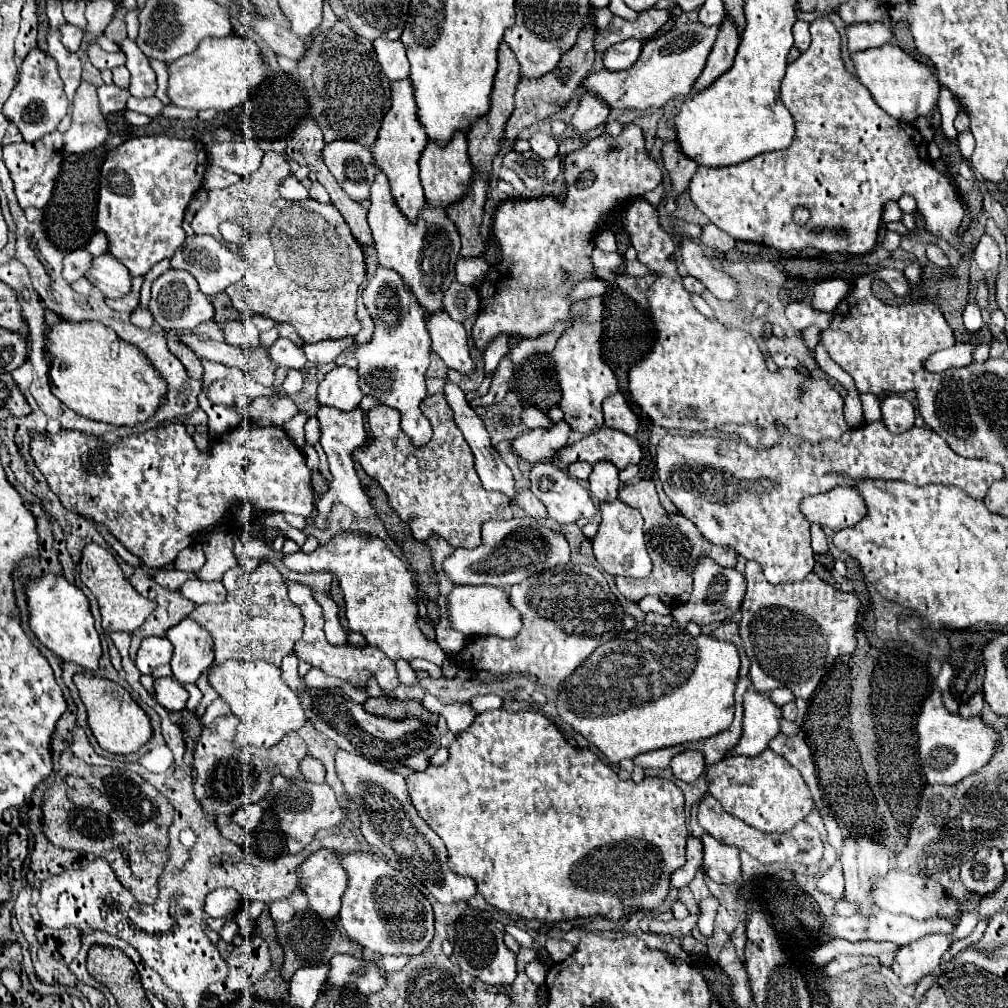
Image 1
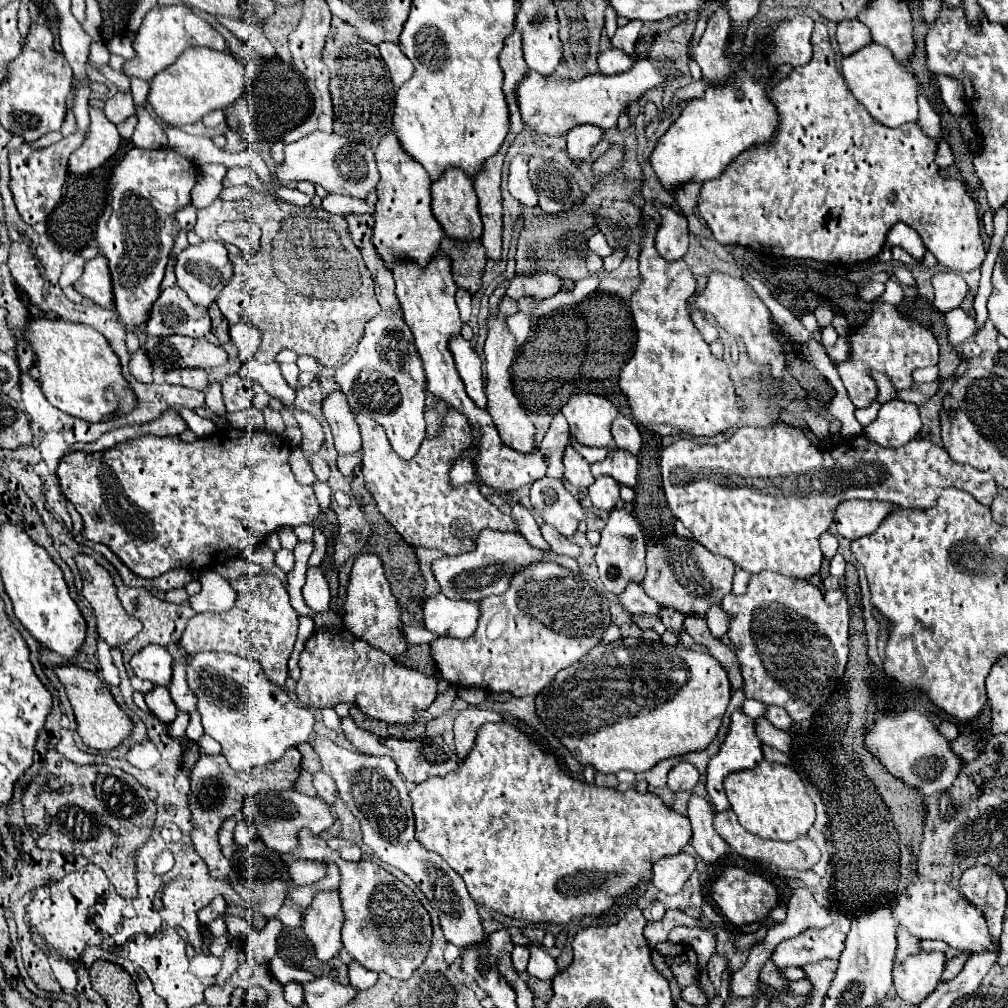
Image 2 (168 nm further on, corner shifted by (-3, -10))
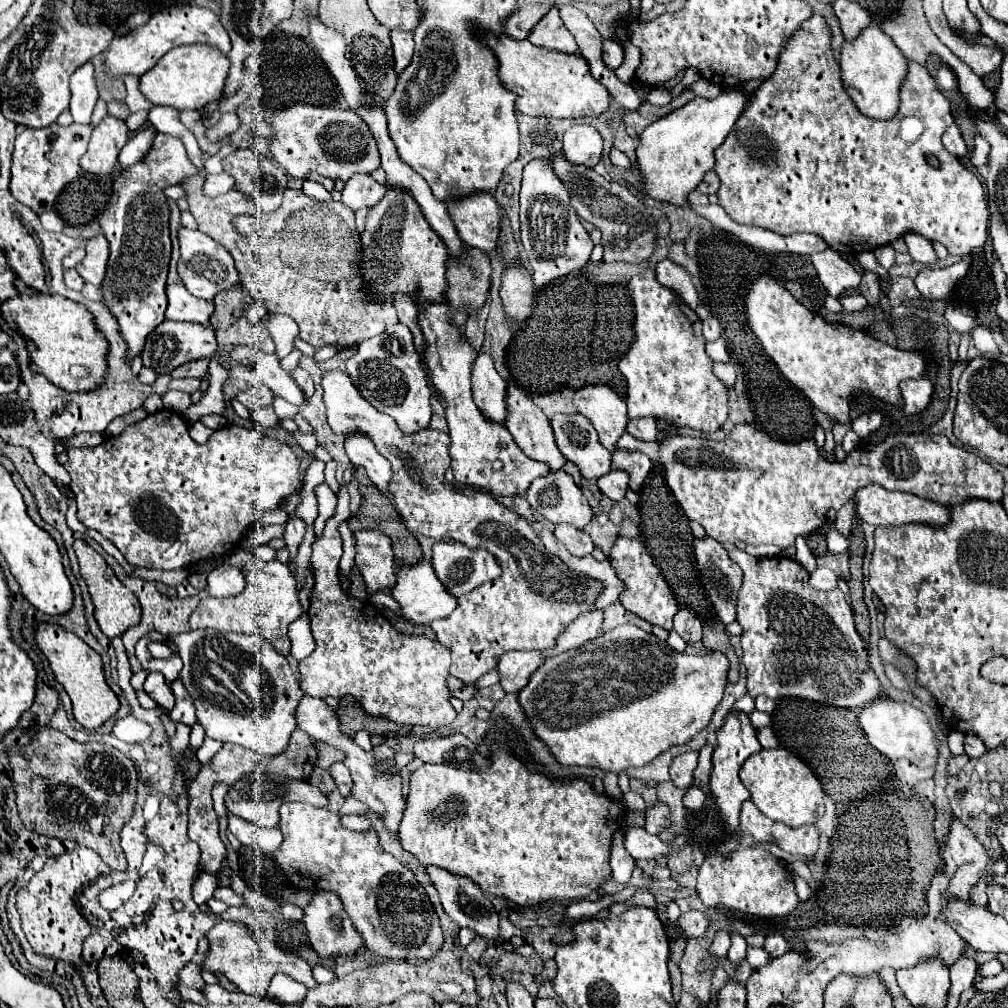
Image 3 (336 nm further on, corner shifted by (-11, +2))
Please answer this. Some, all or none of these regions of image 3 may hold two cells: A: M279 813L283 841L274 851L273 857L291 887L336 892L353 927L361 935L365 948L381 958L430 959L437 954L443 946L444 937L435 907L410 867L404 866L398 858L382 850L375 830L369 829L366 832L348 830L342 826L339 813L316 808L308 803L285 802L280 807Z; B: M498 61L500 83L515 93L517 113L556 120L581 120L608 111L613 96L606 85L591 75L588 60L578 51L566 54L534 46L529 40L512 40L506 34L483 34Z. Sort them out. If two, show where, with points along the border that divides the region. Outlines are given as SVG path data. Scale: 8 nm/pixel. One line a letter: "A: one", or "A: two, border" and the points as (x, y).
A: one
B: one

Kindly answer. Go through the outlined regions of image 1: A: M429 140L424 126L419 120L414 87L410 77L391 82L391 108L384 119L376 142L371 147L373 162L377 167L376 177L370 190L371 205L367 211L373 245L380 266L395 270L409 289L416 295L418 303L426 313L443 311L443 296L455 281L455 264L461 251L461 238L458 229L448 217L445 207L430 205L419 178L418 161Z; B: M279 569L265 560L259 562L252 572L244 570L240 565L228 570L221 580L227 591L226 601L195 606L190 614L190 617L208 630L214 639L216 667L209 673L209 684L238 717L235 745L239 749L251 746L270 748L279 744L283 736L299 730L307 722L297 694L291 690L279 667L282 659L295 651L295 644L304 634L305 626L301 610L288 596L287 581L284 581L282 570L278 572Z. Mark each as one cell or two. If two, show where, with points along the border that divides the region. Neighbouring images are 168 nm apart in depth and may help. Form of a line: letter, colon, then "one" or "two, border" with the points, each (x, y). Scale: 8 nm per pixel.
A: two, border (377, 167), (387, 178), (395, 203), (411, 220), (416, 219), (419, 211), (427, 203)
B: two, border (215, 663), (227, 660), (247, 661), (262, 659), (278, 667)

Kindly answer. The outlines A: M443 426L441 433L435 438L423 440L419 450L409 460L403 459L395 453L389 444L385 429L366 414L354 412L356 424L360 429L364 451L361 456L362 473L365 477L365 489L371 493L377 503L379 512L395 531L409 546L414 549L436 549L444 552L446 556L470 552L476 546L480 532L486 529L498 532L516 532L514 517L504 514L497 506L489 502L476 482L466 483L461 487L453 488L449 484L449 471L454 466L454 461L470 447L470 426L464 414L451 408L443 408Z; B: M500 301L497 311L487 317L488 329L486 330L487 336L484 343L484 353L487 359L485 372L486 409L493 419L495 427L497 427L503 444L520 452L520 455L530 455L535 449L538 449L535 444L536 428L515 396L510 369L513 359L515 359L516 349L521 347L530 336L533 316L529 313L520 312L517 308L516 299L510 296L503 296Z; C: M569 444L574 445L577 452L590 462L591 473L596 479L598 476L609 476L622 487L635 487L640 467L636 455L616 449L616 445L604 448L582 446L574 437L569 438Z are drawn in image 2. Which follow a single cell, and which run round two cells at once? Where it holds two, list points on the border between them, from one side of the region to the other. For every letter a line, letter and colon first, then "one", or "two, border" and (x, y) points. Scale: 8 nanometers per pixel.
A: one
B: two, border (519, 312), (512, 314), (506, 322), (514, 336), (517, 347)
C: two, border (616, 449), (612, 450), (600, 461), (590, 464)

